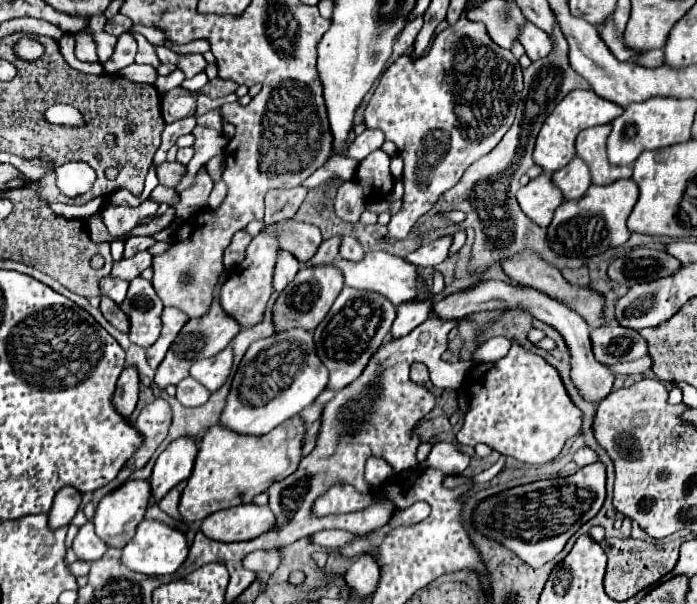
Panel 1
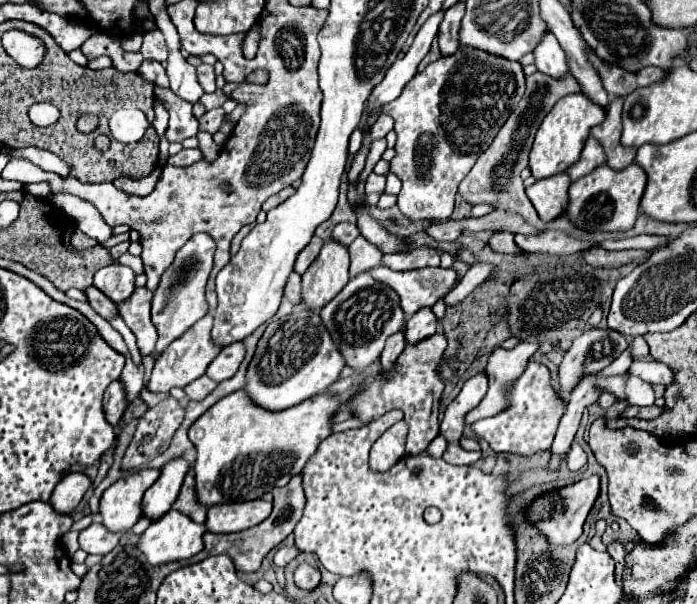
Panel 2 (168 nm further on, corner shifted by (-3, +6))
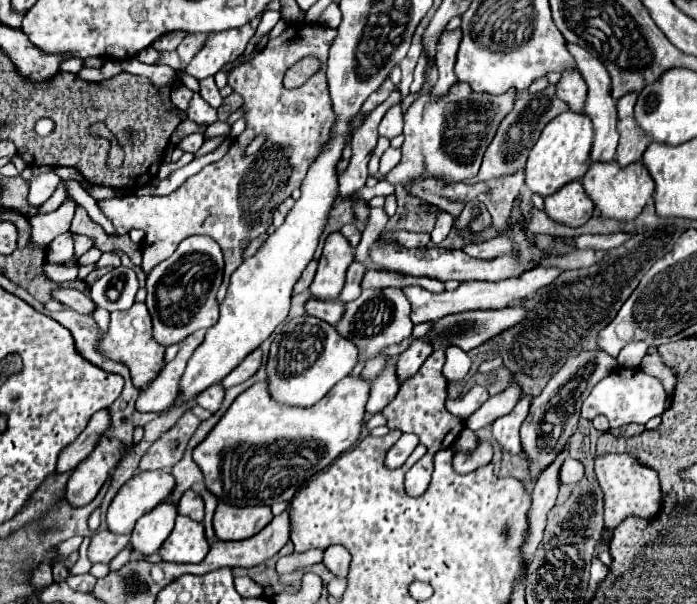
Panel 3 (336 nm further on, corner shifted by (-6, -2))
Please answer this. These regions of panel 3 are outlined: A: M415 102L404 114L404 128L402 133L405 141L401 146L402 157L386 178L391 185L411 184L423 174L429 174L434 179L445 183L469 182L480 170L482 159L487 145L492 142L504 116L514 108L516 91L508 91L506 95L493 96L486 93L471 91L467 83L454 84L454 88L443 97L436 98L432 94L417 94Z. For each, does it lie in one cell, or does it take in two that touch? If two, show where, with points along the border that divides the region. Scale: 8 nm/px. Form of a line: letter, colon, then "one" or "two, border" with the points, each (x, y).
A: one

